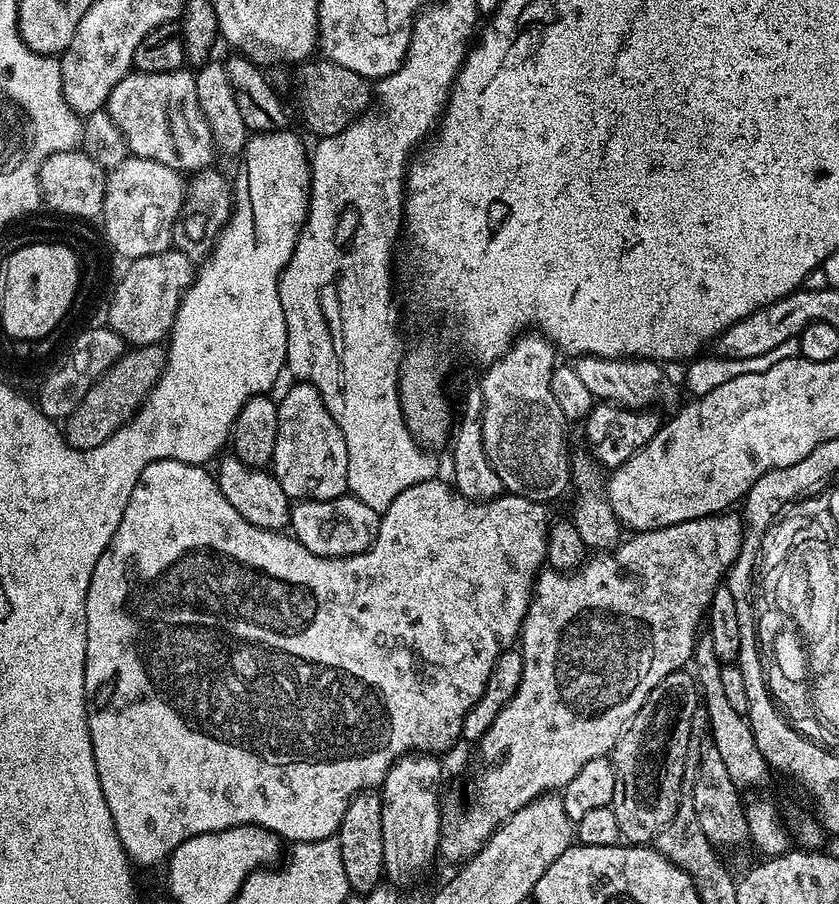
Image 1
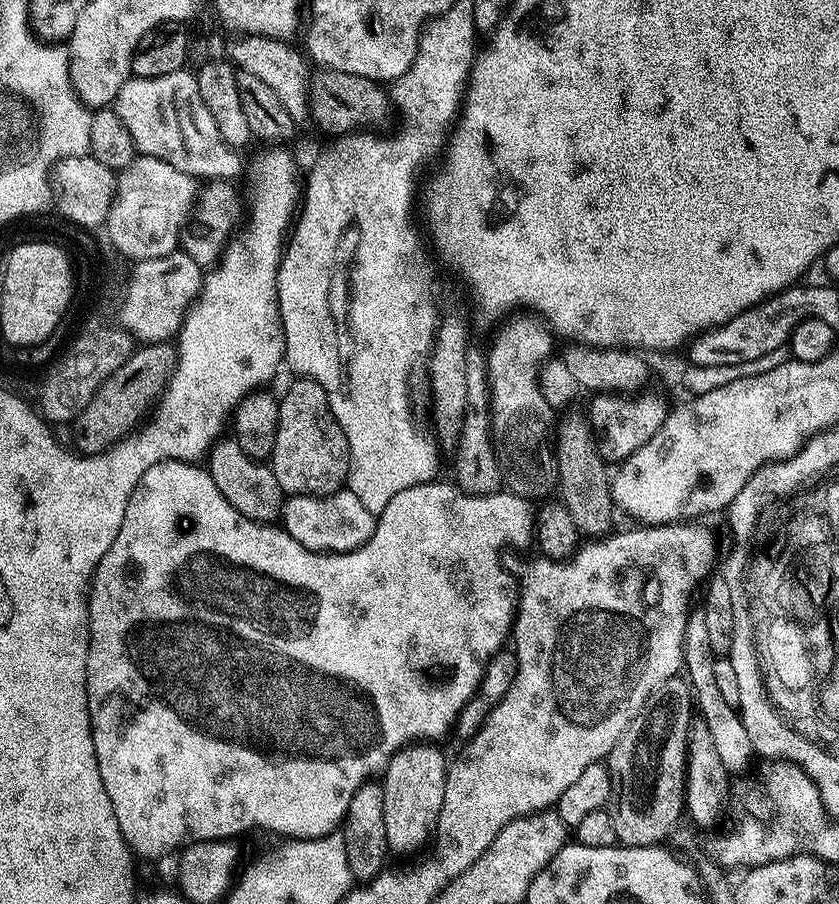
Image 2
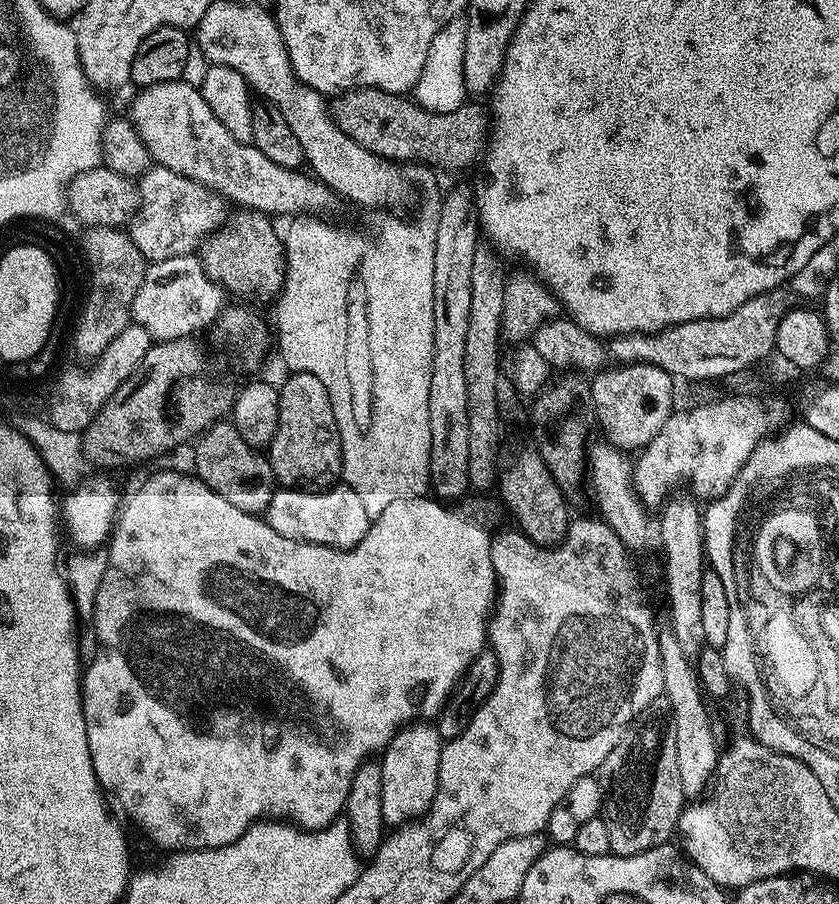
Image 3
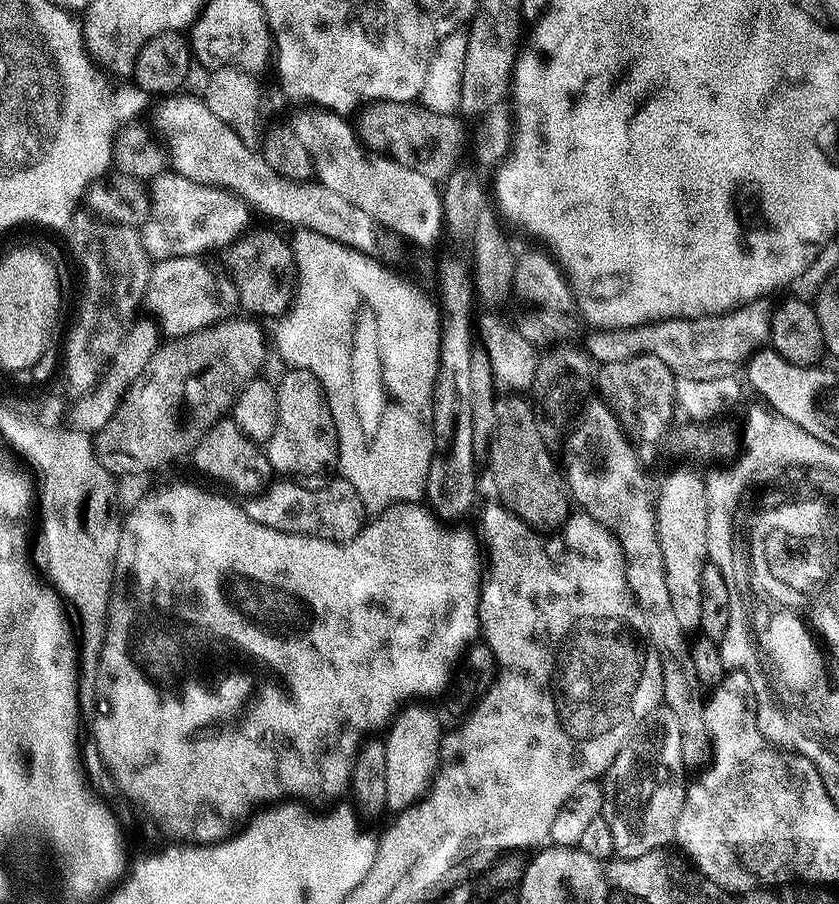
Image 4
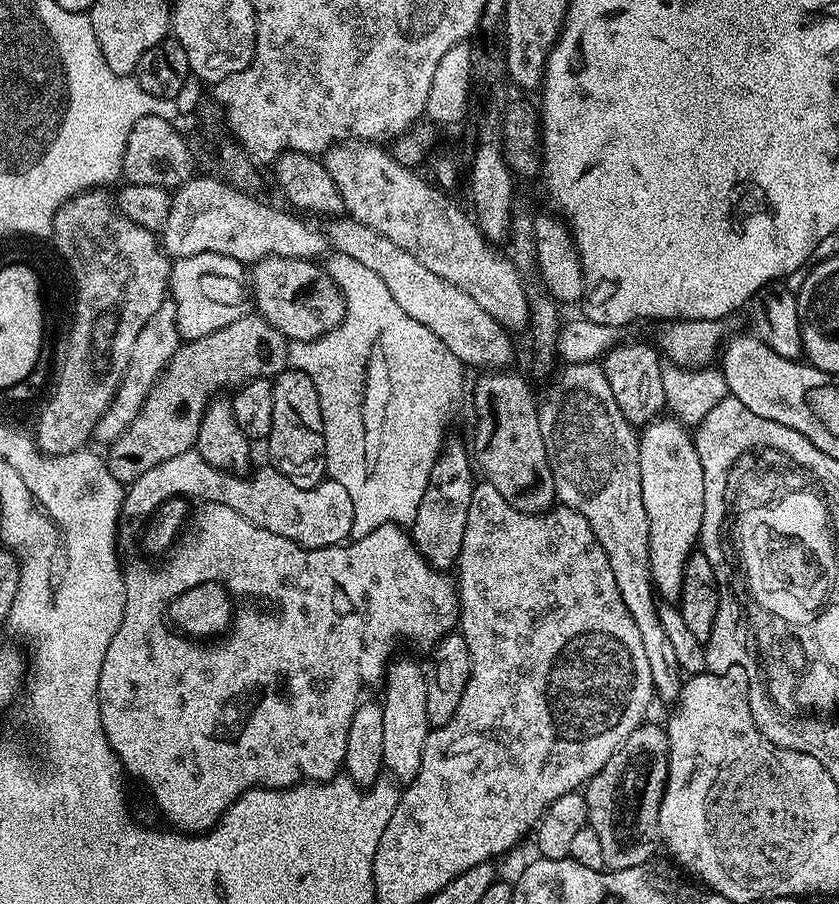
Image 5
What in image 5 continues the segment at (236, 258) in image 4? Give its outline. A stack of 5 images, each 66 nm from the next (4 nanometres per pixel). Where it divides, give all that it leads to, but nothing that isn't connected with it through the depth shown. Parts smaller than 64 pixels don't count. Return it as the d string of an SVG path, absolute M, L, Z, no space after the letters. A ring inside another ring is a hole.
M267 256L250 268L250 296L255 311L289 341L316 340L332 332L344 317L344 296L316 260Z

